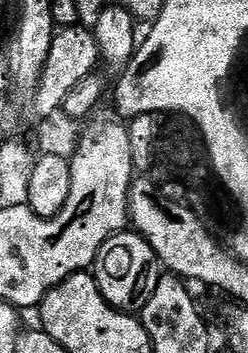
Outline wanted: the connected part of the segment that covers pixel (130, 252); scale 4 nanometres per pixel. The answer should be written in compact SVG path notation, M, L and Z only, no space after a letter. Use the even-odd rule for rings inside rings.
M122 231L105 240L91 266L91 272L103 299L107 299L112 309L137 315L143 307L147 307L147 299L155 295L155 287L163 276L163 266L151 243L147 243L147 239L143 239L140 233Z

